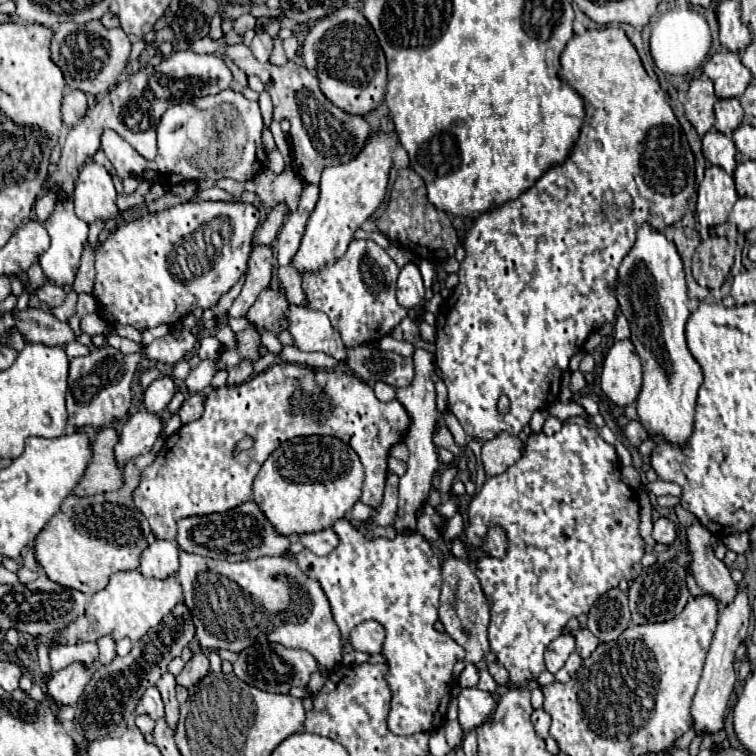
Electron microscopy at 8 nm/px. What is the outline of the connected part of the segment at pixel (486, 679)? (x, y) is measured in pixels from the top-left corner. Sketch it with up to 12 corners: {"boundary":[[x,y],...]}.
{"boundary":[[487,668],[479,672],[481,690],[495,692],[497,684]]}

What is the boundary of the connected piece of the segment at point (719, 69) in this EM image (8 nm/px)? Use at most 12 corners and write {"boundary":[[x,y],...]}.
{"boundary":[[713,54],[703,74],[717,98],[739,98],[753,80],[739,56]]}

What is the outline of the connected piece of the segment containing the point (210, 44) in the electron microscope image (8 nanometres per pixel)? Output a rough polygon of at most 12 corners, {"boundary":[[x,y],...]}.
{"boundary":[[209,38],[189,44],[193,52],[215,54],[219,44]]}

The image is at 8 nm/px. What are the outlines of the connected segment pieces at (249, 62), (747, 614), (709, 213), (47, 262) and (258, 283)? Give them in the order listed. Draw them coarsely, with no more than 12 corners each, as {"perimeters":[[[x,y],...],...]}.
{"perimeters":[[[225,54],[265,84],[273,120],[291,122],[293,166],[319,184],[371,134],[363,116],[325,98],[305,66]],[[747,586],[719,610],[691,716],[719,732],[747,634]],[[709,166],[697,188],[697,222],[723,224],[738,198],[733,176]],[[69,198],[45,220],[51,246],[39,256],[43,274],[71,284],[89,226]],[[253,242],[241,294],[229,308],[241,318],[271,282],[271,246]]]}

